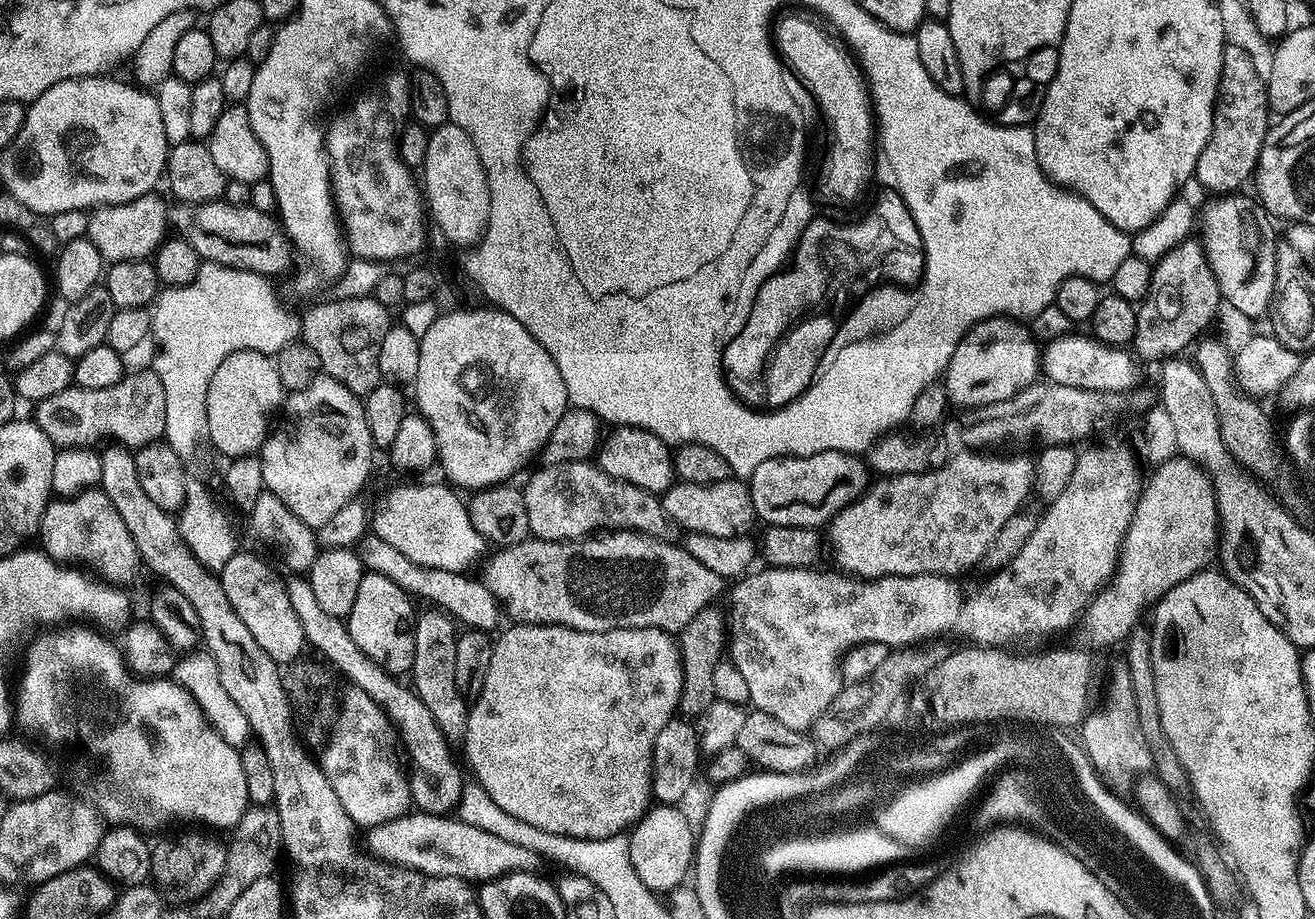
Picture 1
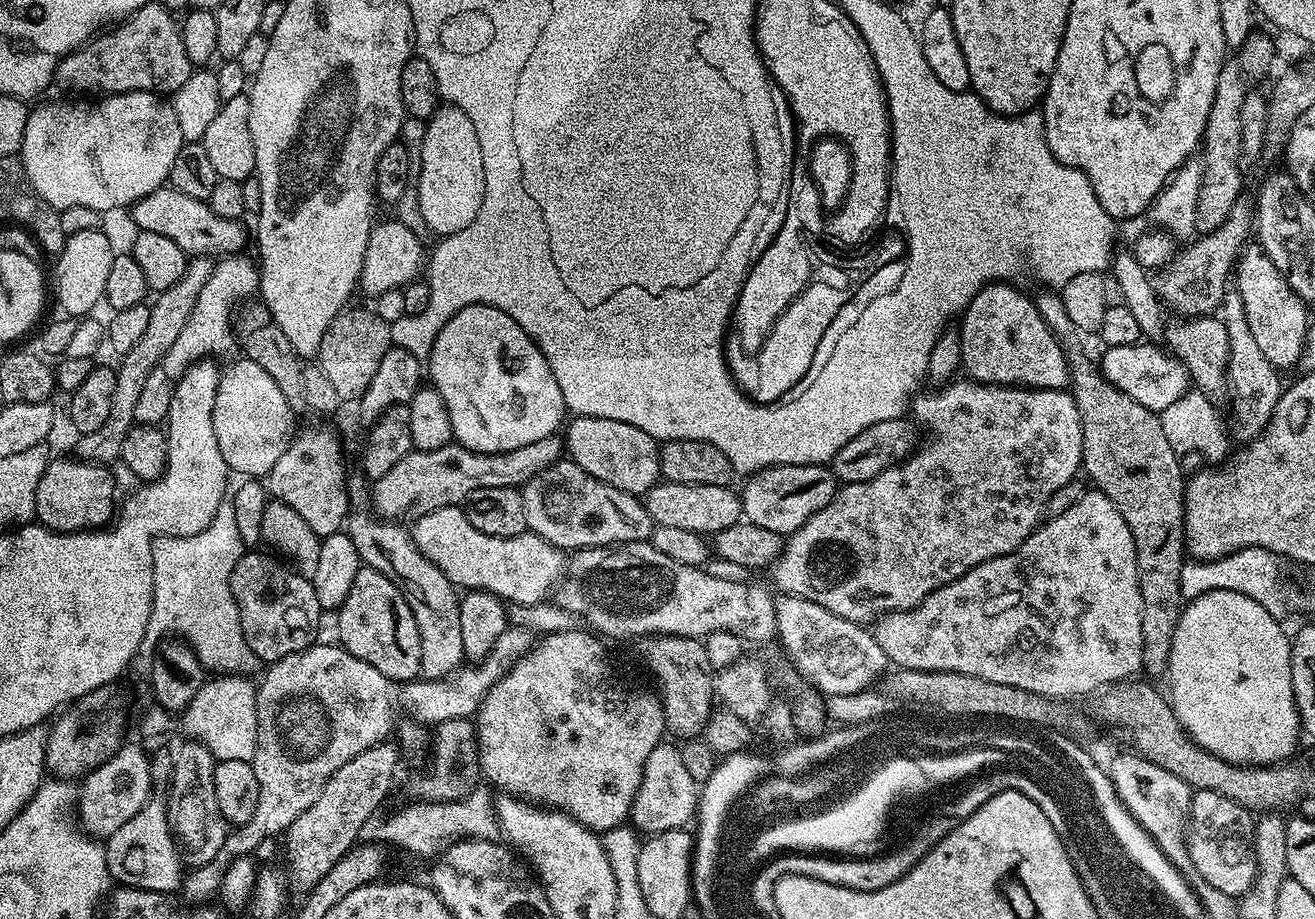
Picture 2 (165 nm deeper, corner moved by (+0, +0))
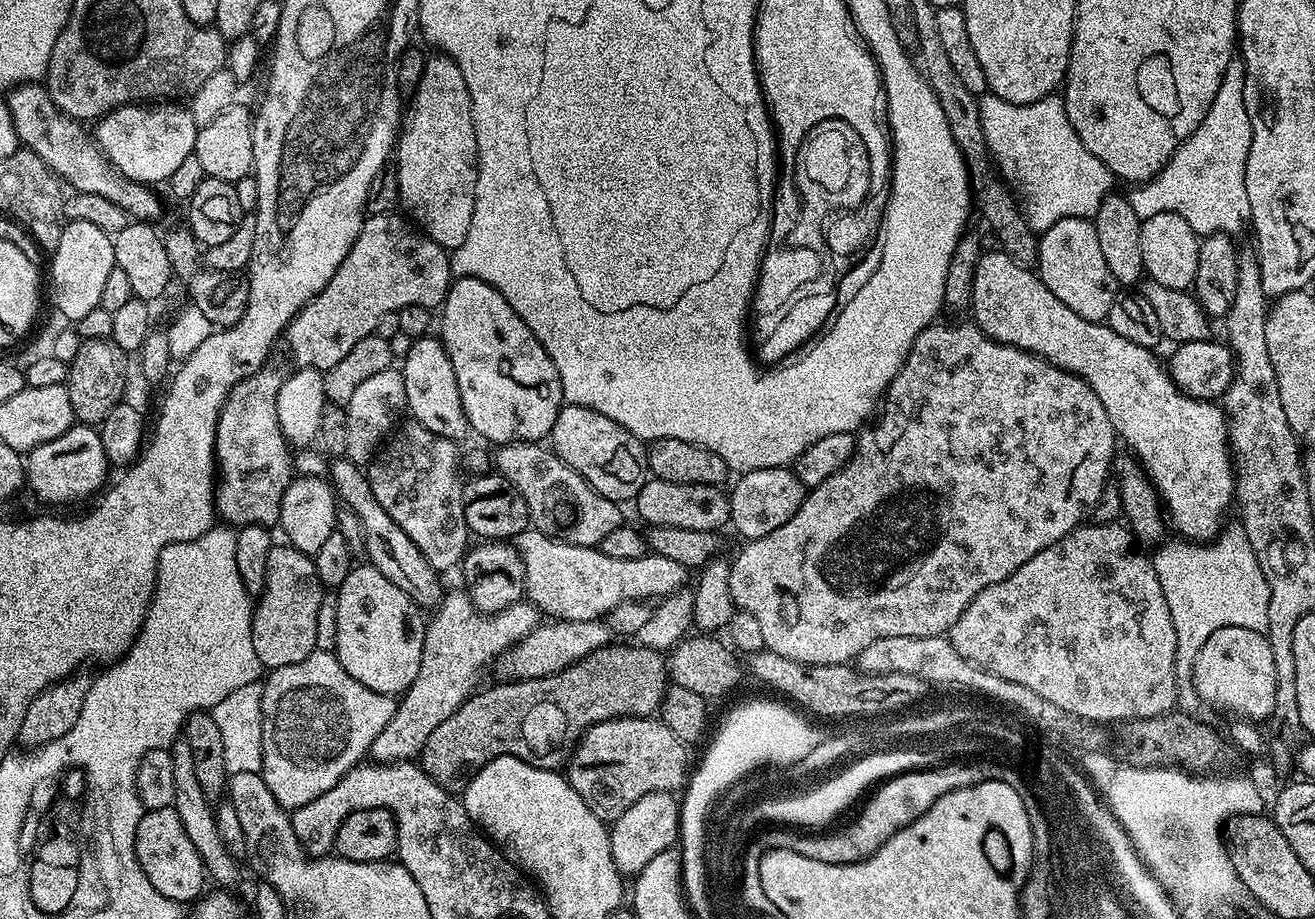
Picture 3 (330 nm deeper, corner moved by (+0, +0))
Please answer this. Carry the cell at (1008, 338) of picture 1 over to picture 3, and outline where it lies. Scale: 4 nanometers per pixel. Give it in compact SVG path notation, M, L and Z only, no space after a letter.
M995 250L996 252L985 251L977 264L974 272L973 292L970 305L971 319L984 331L984 333L996 340L999 344L1009 344L1015 348L1020 348L1024 352L1033 352L1036 356L1043 356L1045 360L1050 361L1054 366L1058 366L1067 372L1073 372L1074 375L1080 376L1094 390L1094 394L1098 394L1098 402L1102 402L1102 406L1106 406L1106 414L1111 418L1112 425L1116 431L1117 437L1122 441L1129 453L1138 461L1143 468L1148 479L1151 480L1156 492L1160 495L1160 499L1164 506L1167 519L1177 528L1179 535L1189 542L1210 542L1220 535L1225 527L1226 519L1224 515L1228 512L1228 507L1233 507L1234 497L1236 494L1236 478L1234 475L1234 461L1228 443L1228 417L1224 415L1224 409L1219 403L1211 400L1196 400L1192 396L1187 396L1172 380L1167 367L1156 357L1157 353L1151 348L1143 348L1130 342L1126 338L1122 338L1122 334L1114 334L1114 330L1110 330L1107 323L1098 321L1087 321L1086 318L1079 317L1066 306L1065 302L1059 301L1058 298L1050 292L1043 284L1040 277L1032 268L1024 268L1018 262L1014 262L1014 258L1010 258L1003 250Z

